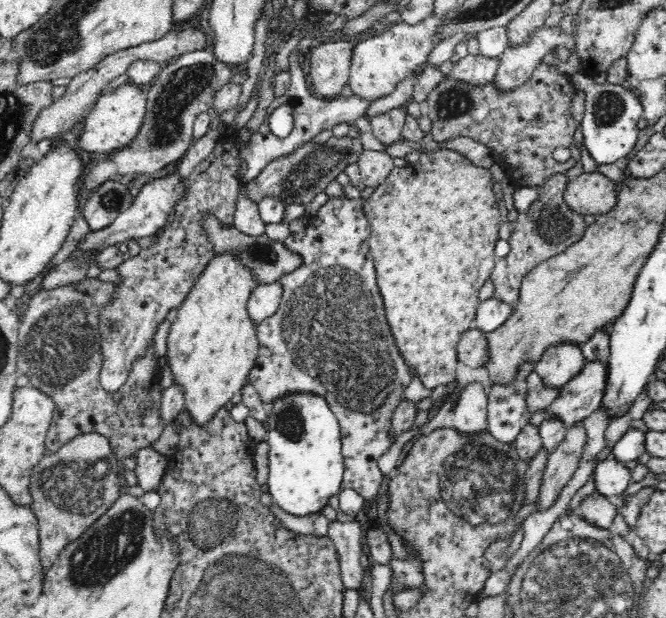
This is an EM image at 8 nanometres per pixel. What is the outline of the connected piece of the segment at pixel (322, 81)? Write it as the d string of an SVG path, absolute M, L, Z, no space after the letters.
M337 37L333 42L319 39L306 58L310 62L312 87L323 99L337 98L349 82L354 44Z

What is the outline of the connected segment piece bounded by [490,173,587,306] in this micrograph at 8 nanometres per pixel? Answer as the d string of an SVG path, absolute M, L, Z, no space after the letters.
M564 173L550 176L546 182L538 186L539 196L534 204L527 211L519 213L514 219L514 228L508 240L511 250L506 257L495 262L494 270L490 274L490 279L495 287L494 297L511 303L513 306L518 300L520 284L526 274L534 266L570 248L586 232L584 215L572 211L565 202L564 192L569 181Z

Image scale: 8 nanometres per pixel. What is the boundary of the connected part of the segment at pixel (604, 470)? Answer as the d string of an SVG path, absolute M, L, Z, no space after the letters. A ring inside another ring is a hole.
M611 457L598 462L593 475L595 490L607 497L621 495L631 483L630 469Z

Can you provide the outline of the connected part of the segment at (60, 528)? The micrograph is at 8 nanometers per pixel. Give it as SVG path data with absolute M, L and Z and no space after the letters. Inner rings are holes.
M96 432L78 435L55 453L46 453L40 459L40 462L33 468L30 480L30 495L32 495L30 507L38 519L40 559L45 571L58 561L62 550L70 542L86 533L86 529L116 502L123 483L121 462L114 456L108 437Z

